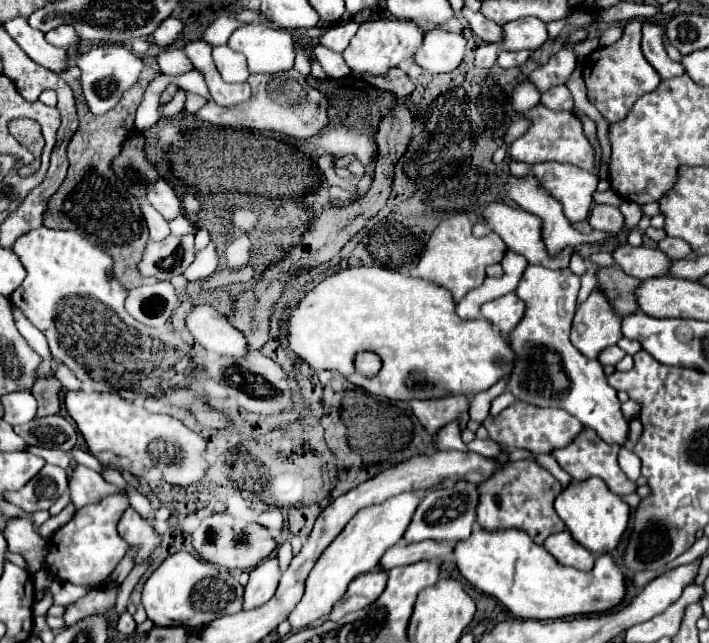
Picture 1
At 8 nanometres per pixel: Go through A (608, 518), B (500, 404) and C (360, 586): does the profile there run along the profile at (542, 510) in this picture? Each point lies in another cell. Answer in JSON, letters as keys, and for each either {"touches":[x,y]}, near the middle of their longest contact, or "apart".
{"A":{"touches":[555,510]},"B":"apart","C":"apart"}

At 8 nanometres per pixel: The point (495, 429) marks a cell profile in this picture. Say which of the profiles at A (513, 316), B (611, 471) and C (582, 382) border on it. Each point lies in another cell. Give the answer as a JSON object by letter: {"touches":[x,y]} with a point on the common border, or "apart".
{"A":"apart","B":{"touches":[568,443]},"C":{"touches":[552,408]}}

